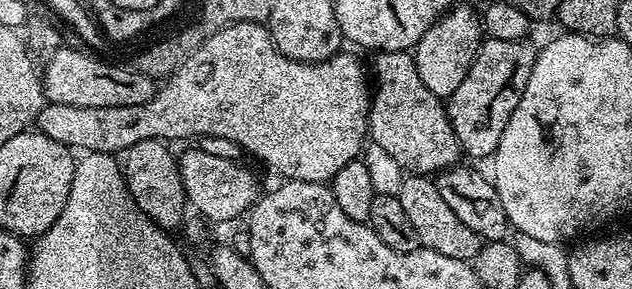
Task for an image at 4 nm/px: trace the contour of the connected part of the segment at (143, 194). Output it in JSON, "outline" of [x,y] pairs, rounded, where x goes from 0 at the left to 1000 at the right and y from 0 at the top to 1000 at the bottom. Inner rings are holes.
{"outline":[[[234,481],[204,512],[196,533],[199,664],[209,678],[218,723],[258,799],[288,775],[296,730],[293,657],[288,647],[286,588],[277,536],[256,484]]]}

